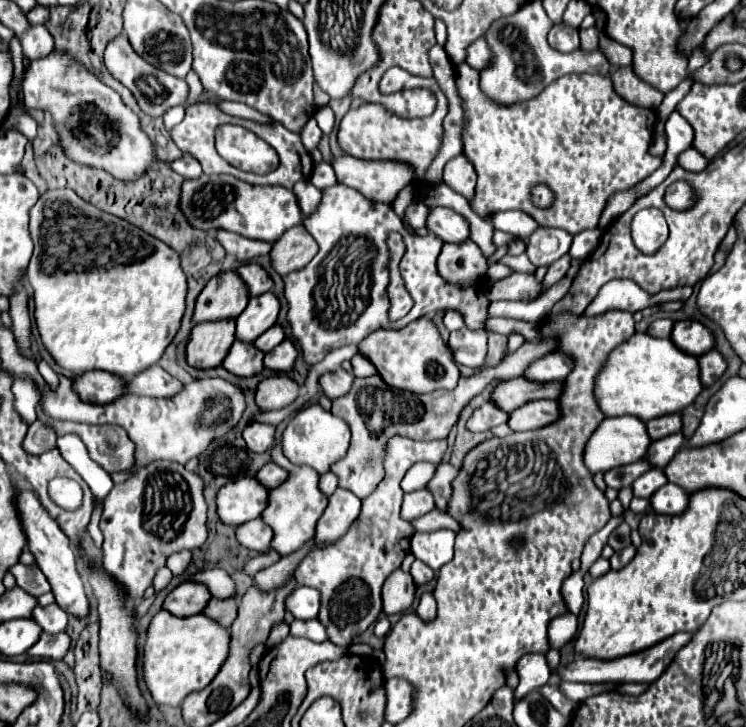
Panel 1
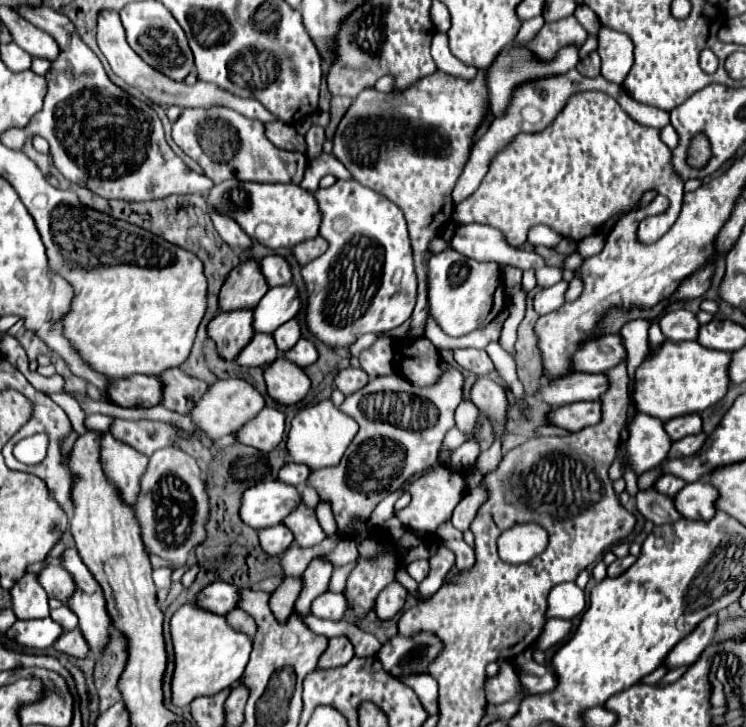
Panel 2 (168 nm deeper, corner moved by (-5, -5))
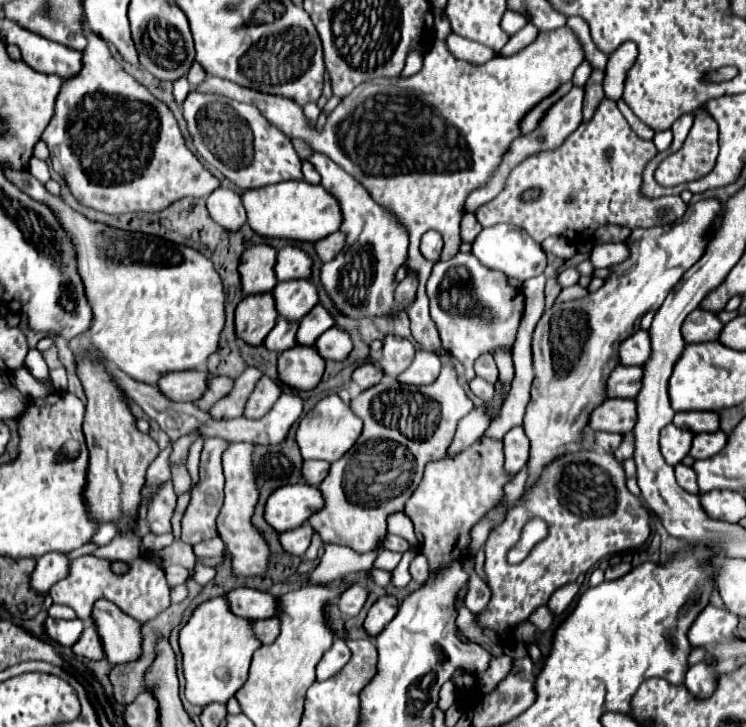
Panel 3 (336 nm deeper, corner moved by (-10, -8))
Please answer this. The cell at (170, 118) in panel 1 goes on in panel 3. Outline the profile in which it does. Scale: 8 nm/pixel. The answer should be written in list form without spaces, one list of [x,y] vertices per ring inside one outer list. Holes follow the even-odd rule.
[[[182,76],[182,78],[178,78],[178,80],[174,80],[174,96],[176,96],[176,100],[178,100],[178,104],[182,102],[182,98],[186,98],[186,94],[188,94],[188,90],[190,90],[190,84],[188,84],[188,80],[186,80],[186,76]]]

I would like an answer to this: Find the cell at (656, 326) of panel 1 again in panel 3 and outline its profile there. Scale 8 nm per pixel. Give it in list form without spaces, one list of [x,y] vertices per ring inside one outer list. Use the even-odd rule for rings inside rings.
[[[698,308],[682,324],[682,336],[688,344],[712,342],[712,340],[718,340],[722,328],[724,328],[724,324],[720,322],[720,318],[716,314]]]

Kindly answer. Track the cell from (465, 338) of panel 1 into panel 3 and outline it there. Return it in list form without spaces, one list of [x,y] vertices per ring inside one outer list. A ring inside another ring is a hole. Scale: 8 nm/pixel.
[[[490,354],[480,356],[476,360],[476,364],[474,364],[474,370],[476,370],[476,376],[482,376],[486,382],[496,384],[496,380],[498,380],[498,368],[496,368],[496,362],[494,362],[494,358]]]

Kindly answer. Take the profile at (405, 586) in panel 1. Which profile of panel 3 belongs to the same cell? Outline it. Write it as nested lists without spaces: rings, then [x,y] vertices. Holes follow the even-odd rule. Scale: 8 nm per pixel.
[[[382,596],[380,600],[374,602],[374,606],[368,610],[364,618],[364,630],[370,638],[374,638],[378,632],[384,630],[384,626],[394,618],[398,612],[398,600],[394,596]]]

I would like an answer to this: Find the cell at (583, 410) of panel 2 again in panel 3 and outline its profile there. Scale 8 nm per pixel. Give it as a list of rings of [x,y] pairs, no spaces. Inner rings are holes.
[[[612,398],[592,412],[588,426],[592,430],[626,434],[634,428],[634,422],[636,422],[634,398]]]

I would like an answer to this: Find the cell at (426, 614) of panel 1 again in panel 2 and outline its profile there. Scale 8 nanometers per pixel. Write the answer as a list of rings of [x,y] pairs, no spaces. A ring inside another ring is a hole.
[[[439,547],[439,551],[429,559],[429,563],[431,563],[429,577],[425,581],[421,581],[419,583],[419,589],[417,589],[417,593],[423,599],[429,599],[443,585],[443,579],[447,577],[449,569],[455,563],[455,555],[447,547]]]

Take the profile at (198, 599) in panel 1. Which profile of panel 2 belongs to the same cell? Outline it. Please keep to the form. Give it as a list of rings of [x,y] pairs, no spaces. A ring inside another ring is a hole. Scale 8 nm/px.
[[[217,581],[207,585],[197,597],[195,597],[195,605],[215,613],[215,615],[227,615],[237,603],[237,587]]]

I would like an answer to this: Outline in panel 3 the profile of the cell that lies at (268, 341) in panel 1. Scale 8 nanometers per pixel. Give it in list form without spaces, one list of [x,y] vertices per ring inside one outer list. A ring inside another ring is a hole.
[[[318,304],[314,306],[314,310],[310,310],[310,314],[306,314],[306,318],[302,318],[300,328],[296,332],[296,342],[312,346],[316,338],[332,326],[334,326],[334,318],[322,304]]]

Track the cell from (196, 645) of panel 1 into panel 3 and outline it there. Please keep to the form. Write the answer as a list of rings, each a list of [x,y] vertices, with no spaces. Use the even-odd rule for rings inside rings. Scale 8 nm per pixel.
[[[212,598],[200,604],[186,626],[180,630],[180,650],[184,656],[184,694],[188,702],[196,706],[208,706],[212,702],[226,704],[236,690],[240,690],[248,678],[248,668],[254,650],[262,644],[252,632],[252,622],[232,614],[226,598]]]

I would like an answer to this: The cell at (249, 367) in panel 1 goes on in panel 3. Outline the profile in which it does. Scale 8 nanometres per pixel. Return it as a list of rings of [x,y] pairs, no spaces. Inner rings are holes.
[[[278,318],[272,332],[266,336],[264,346],[268,350],[278,350],[278,352],[292,348],[296,344],[298,326],[300,326],[300,322],[286,322],[286,318]]]

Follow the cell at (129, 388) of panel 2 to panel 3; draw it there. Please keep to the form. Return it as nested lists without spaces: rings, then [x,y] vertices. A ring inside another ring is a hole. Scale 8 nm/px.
[[[184,370],[184,372],[170,372],[160,378],[160,390],[176,402],[196,402],[206,392],[206,386],[210,382],[210,372],[196,372],[196,370]]]

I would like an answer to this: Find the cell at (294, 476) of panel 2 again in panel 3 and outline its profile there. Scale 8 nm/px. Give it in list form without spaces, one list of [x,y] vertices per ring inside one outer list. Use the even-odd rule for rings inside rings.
[[[306,460],[304,466],[302,466],[302,476],[306,478],[308,484],[312,486],[318,486],[326,474],[330,470],[330,464],[328,462],[320,462],[320,460]]]

